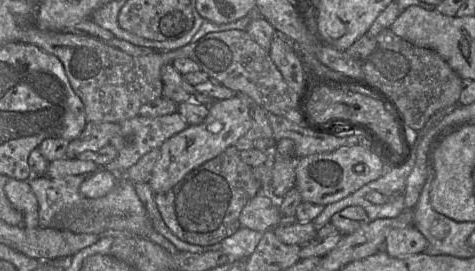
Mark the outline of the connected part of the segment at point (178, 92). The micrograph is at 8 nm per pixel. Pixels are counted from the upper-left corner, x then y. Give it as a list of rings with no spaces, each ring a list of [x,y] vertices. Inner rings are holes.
[[[173,64],[164,65],[161,68],[161,78],[163,83],[162,96],[175,103],[189,102],[192,104],[202,104],[210,106],[215,99],[198,92],[195,87],[189,84],[183,75],[175,69]]]

